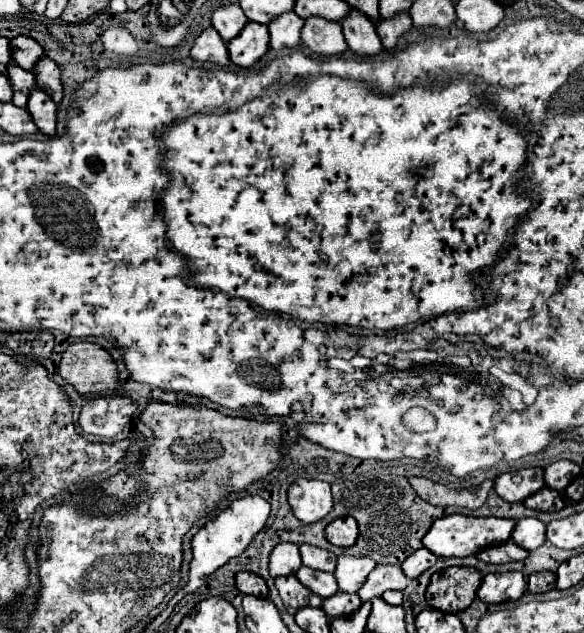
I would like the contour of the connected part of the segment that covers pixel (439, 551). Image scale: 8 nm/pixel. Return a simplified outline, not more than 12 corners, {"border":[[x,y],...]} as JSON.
{"border":[[466,515],[434,521],[422,543],[470,557],[510,539],[516,521]]}

